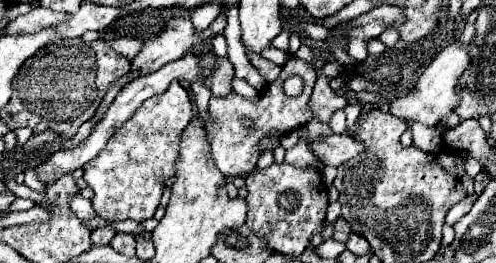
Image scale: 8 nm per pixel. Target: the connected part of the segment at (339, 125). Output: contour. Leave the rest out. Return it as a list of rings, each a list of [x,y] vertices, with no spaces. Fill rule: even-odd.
[[[337,111],[333,117],[331,117],[331,131],[333,133],[337,133],[337,135],[341,135],[341,133],[347,133],[347,125],[345,125],[345,111]]]

